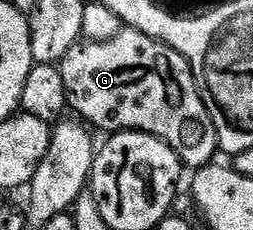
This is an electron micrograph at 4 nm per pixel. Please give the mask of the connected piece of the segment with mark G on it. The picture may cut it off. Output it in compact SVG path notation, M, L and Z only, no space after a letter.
M123 28L116 39L86 41L72 47L60 62L64 75L64 87L68 95L68 106L79 113L87 126L103 129L106 135L115 133L147 133L158 137L178 156L187 170L197 171L219 156L218 136L212 119L206 113L206 105L198 90L198 84L190 70L190 64L172 47L152 39L135 29Z

